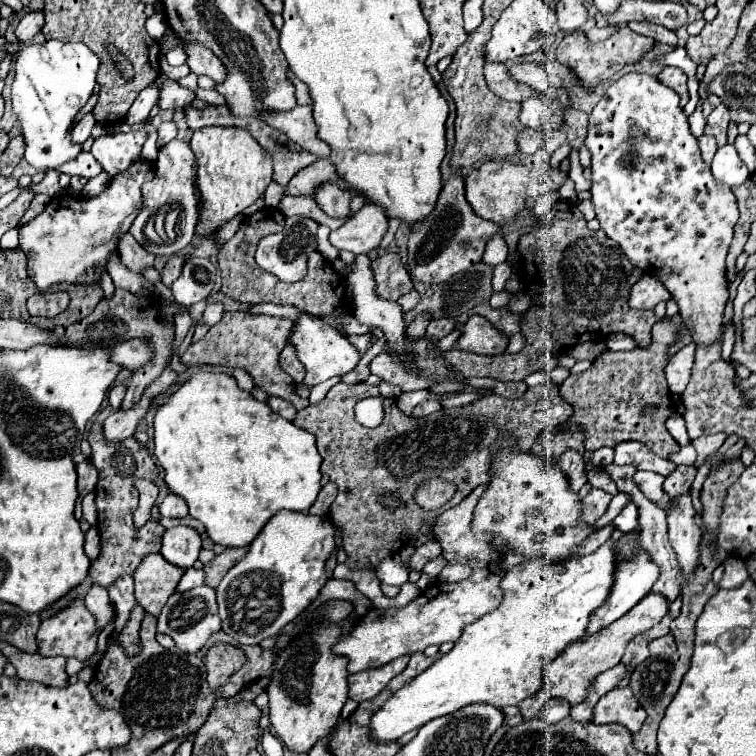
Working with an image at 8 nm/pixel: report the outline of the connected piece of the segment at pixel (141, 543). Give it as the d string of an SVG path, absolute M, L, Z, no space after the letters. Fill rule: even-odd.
M93 422L91 432L89 432L89 444L91 444L89 460L99 472L99 482L95 488L95 496L97 496L95 502L97 502L97 510L99 510L97 528L101 534L101 554L91 564L89 576L95 584L107 588L121 574L133 574L133 570L141 564L141 560L147 554L161 550L161 536L163 536L165 528L159 524L161 514L159 514L157 504L163 502L163 498L169 494L169 490L163 480L157 480L159 470L157 470L151 454L147 452L147 448L143 444L139 444L133 436L129 436L121 442L109 442L103 436L103 426L99 422ZM135 478L151 478L161 488L159 498L153 506L153 518L141 530L133 528L133 512L139 502L139 492L133 486Z

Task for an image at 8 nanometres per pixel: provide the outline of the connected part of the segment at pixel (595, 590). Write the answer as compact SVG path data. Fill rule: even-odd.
M605 542L597 552L573 556L565 562L553 564L543 558L513 566L501 580L501 604L465 626L451 652L443 654L373 714L371 734L375 740L399 740L429 720L449 716L469 704L507 706L533 696L543 686L543 668L569 642L585 634L589 616L605 602L615 572L613 552L613 544Z

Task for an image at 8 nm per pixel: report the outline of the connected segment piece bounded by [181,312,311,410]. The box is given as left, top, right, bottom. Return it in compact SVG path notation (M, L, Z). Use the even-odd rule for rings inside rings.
M231 312L223 314L221 322L209 328L205 338L201 338L197 344L191 344L187 352L181 356L181 362L187 366L227 366L227 368L245 368L255 386L263 388L267 394L285 398L293 402L297 410L307 408L311 402L303 400L295 394L295 382L285 374L277 360L279 352L285 348L285 342L289 338L289 330L293 328L293 322L287 318L271 318L271 316L253 316L249 312Z

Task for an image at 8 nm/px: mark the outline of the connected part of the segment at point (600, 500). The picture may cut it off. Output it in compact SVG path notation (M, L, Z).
M591 490L585 498L583 498L583 510L581 510L581 522L585 524L593 524L597 518L603 516L603 512L607 510L611 502L611 496L603 490Z

